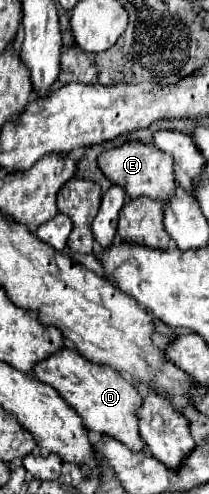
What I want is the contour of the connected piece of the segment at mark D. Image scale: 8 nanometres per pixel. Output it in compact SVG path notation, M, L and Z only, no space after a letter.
M63 347L51 357L39 361L33 373L41 383L51 385L67 401L67 405L79 413L85 429L95 433L105 433L121 441L123 445L131 447L131 451L145 451L145 443L141 441L139 421L137 421L139 419L137 409L141 407L143 397L137 391L137 387L131 385L127 379L123 379L119 373L115 373L109 367L99 367L89 363L85 357L81 357L77 351L69 347Z

